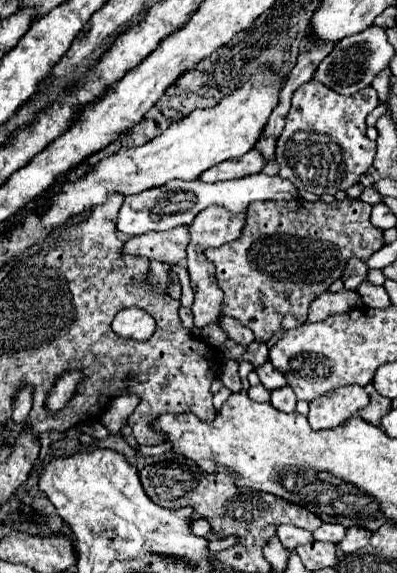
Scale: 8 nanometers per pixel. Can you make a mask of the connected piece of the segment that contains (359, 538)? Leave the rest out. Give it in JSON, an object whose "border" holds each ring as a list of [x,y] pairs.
{"border":[[[353,528],[353,530],[349,530],[347,536],[341,540],[339,548],[341,548],[345,554],[353,554],[353,552],[369,546],[369,538],[371,538],[371,532],[369,532],[369,530]]]}

